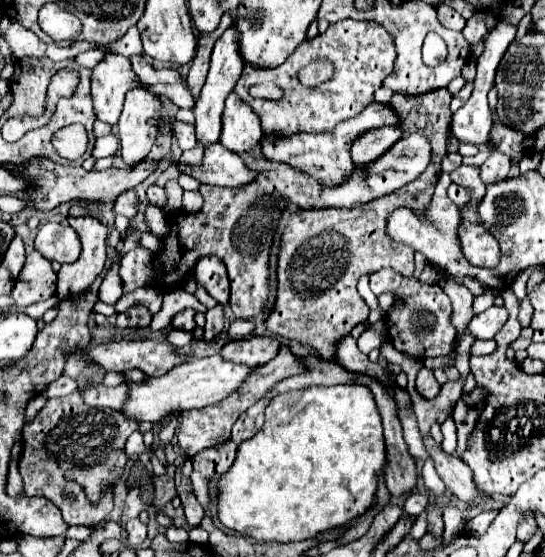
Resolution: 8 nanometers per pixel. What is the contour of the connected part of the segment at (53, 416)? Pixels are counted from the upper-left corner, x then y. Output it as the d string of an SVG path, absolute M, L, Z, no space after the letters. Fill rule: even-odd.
M78 391L58 397L58 399L48 399L46 407L36 415L34 423L28 423L22 431L22 445L24 453L18 463L20 475L24 479L24 493L26 495L40 495L52 501L60 511L62 517L68 525L96 525L104 521L110 511L112 511L112 499L114 493L106 491L102 501L98 505L90 505L88 499L84 497L82 487L68 481L64 477L64 471L70 467L82 467L88 465L90 461L100 461L104 455L108 455L114 449L124 449L124 443L130 433L138 429L136 421L126 419L118 411L112 409L92 409L82 401L82 395ZM64 493L72 493L74 499L72 503L64 497Z

